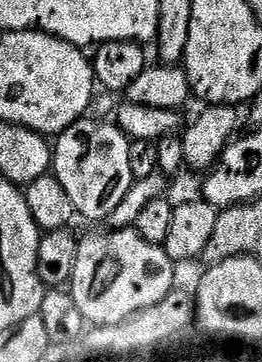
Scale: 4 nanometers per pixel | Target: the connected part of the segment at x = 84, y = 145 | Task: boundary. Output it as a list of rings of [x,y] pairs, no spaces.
[[[83,117],[73,123],[62,134],[57,136],[52,147],[52,173],[64,185],[69,199],[72,200],[75,212],[86,219],[98,219],[105,221],[108,213],[120,205],[120,200],[128,194],[128,189],[133,185],[135,179],[132,177],[132,168],[128,161],[128,149],[131,140],[113,122],[101,123],[98,119]]]

